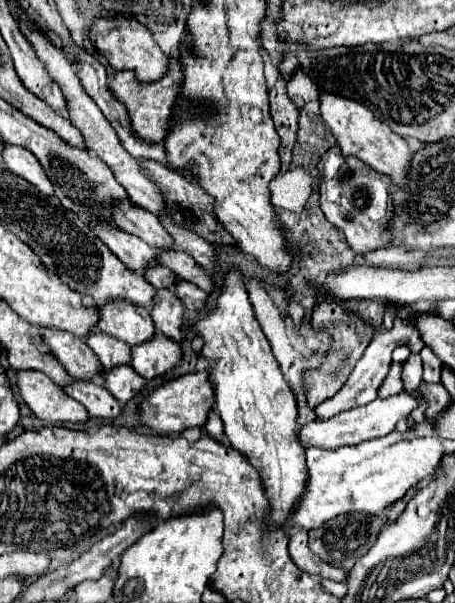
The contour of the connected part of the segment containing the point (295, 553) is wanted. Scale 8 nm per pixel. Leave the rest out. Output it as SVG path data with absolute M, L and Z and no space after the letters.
M305 530L293 532L293 536L289 540L289 554L291 554L293 562L297 564L297 568L307 574L315 574L319 578L329 578L335 582L345 582L345 576L349 576L347 570L333 568L333 566L321 562L317 556L313 556L313 552L307 548L307 532Z

